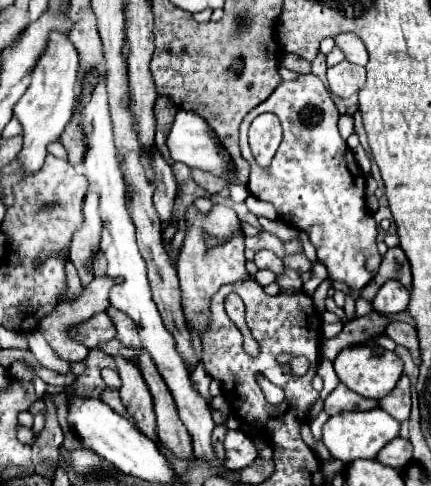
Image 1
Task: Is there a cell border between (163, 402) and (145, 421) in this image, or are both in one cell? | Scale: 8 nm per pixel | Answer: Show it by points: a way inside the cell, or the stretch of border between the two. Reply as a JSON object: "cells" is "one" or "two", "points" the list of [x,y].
{"cells":"two","points":[[115,357],[133,362],[133,365],[140,369],[140,374],[143,374],[144,382],[152,395],[159,442]]}

